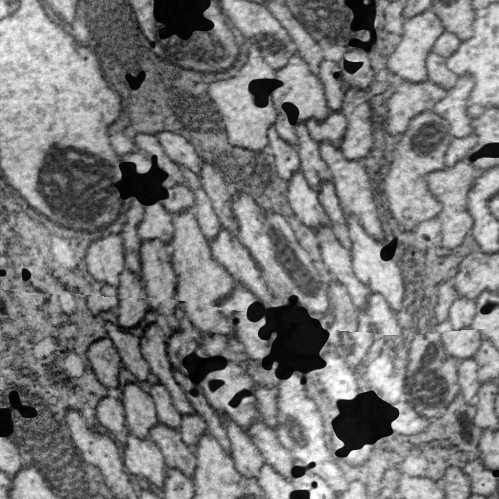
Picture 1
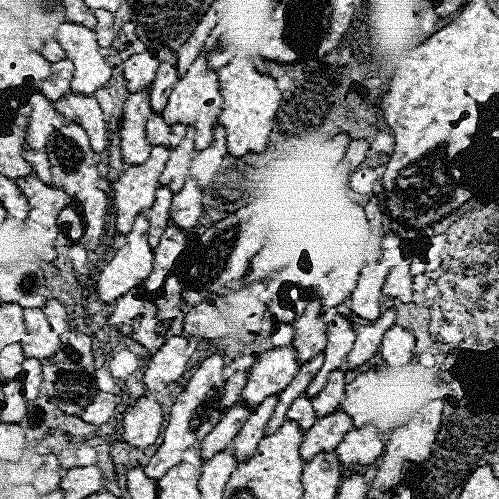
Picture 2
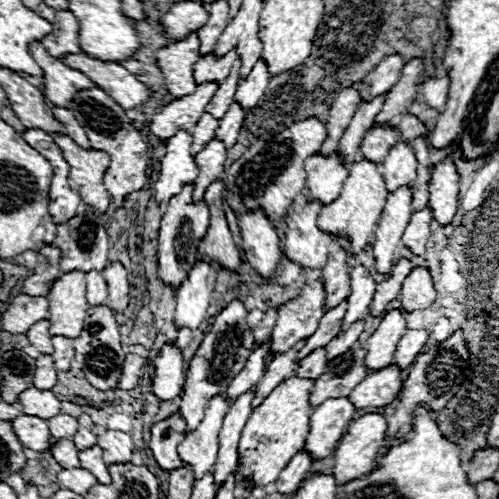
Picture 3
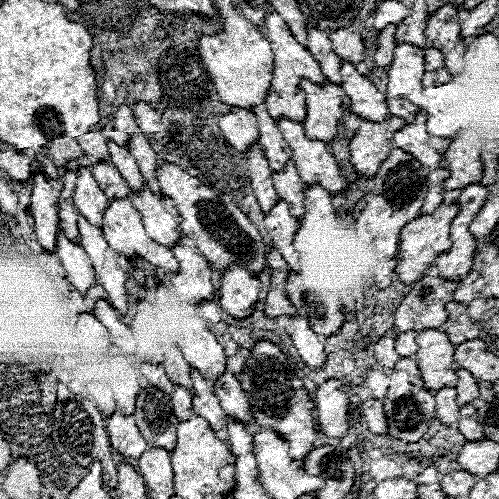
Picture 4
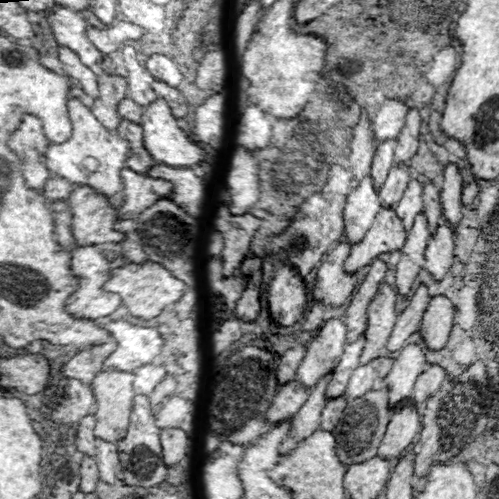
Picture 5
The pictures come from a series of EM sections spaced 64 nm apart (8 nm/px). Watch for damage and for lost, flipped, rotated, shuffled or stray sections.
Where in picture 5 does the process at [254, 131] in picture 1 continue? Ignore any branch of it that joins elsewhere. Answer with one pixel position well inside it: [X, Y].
[281, 66]

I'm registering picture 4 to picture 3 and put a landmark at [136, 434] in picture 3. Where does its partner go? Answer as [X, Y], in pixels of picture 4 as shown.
[373, 476]

